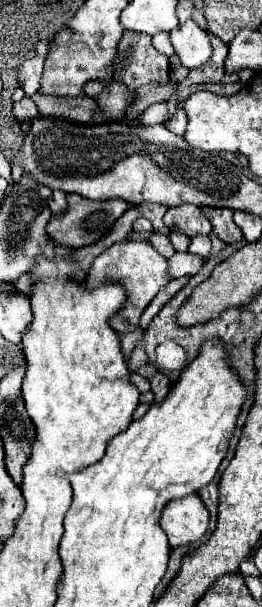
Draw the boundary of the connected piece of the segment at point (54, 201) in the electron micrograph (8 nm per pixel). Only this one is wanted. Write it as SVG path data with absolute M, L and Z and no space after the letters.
M55 190L47 204L49 204L49 208L51 208L51 212L53 212L53 214L61 214L61 212L65 210L65 206L67 206L67 202L65 202L65 192Z

